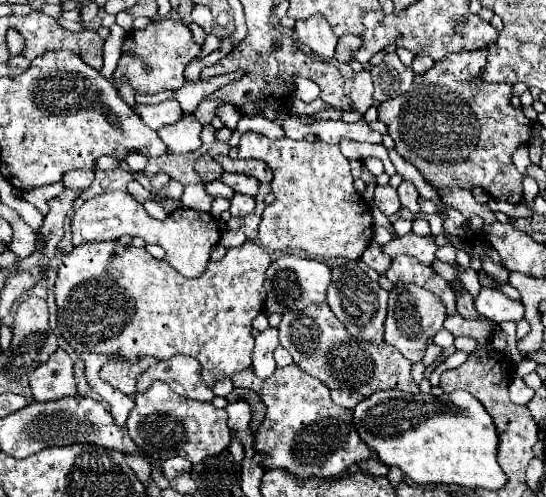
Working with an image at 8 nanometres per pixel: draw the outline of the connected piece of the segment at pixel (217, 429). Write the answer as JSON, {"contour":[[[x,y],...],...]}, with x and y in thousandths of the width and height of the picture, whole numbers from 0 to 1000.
{"contour":[[[297,765],[278,769],[267,789],[249,797],[249,821],[238,829],[231,857],[245,893],[253,893],[253,901],[282,926],[333,918],[359,934],[381,918],[403,913],[425,885],[414,825],[403,825],[381,809],[326,797]]]}

